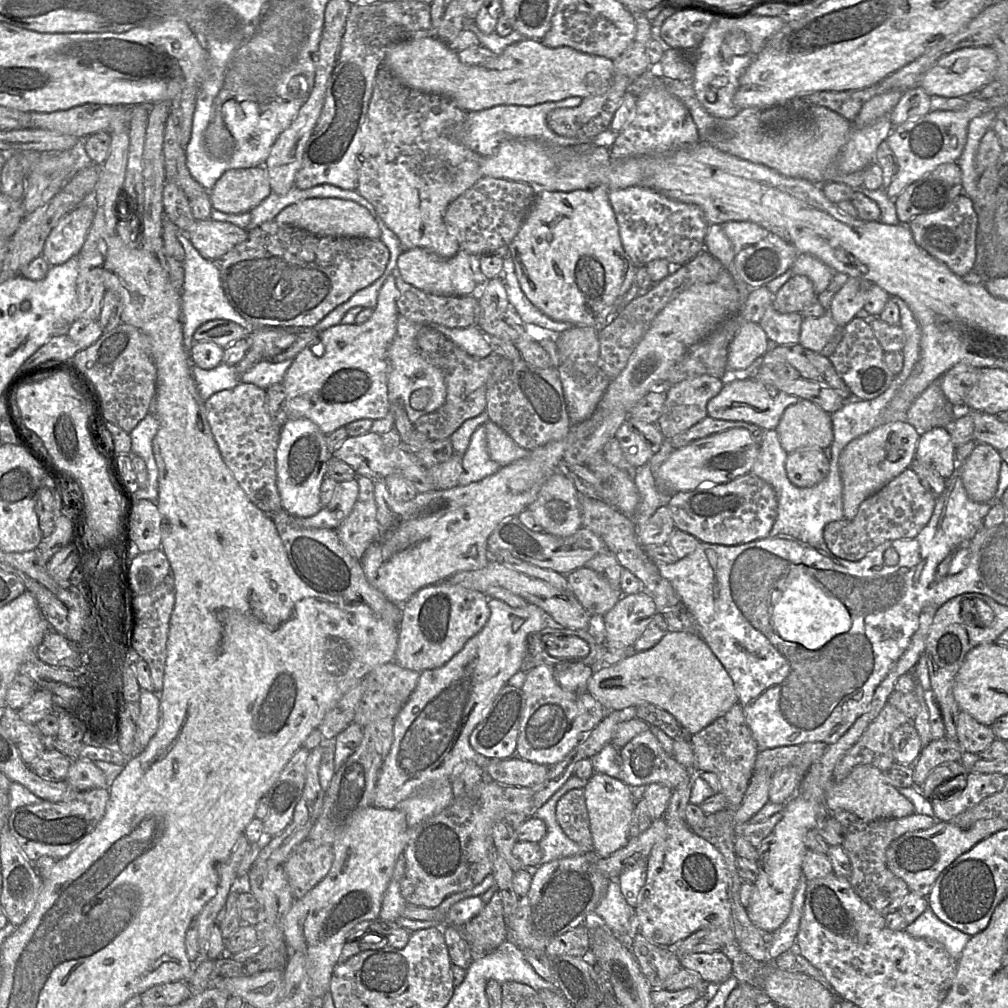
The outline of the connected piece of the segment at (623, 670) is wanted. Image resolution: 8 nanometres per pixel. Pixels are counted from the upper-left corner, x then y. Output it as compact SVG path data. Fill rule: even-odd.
M669 632L652 648L632 653L620 662L599 666L588 681L587 691L608 711L622 710L649 703L671 715L691 734L701 731L724 715L738 702L733 682L700 635L689 632Z

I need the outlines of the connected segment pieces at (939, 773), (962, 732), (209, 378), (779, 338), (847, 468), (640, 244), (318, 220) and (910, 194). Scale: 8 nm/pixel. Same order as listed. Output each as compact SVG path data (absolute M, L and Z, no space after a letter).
M947 761L932 769L919 789L929 800L942 801L966 786L968 773L960 761Z
M962 710L958 714L956 734L964 752L975 754L982 752L996 739L990 726L979 723Z
M221 363L213 369L202 369L192 364L192 375L202 400L208 400L213 394L231 389L242 382L236 365Z
M770 304L759 324L771 342L787 345L799 343L802 320L799 312L780 313Z
M899 420L878 425L848 443L839 458L843 484L843 512L847 520L856 516L860 504L865 499L911 466L919 438L919 432L911 424L906 420Z
M641 186L611 190L609 200L619 227L623 249L635 267L663 259L674 269L705 250L705 236L710 224L698 206L671 199Z
M314 198L304 200L283 209L275 220L287 226L303 229L315 235L332 237L356 237L379 240L379 224L369 210L360 204L338 198Z
M957 162L942 164L894 198L899 223L908 224L917 215L942 209L962 194L962 176Z

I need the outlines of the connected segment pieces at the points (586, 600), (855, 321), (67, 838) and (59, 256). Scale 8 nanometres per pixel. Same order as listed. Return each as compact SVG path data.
M588 567L569 573L567 579L570 591L594 619L606 614L623 595L619 588Z
M854 317L840 327L841 337L834 352L829 357L834 368L848 386L853 399L871 400L884 393L895 375L884 361L885 351L876 339L869 318Z
M98 788L80 791L69 801L40 801L11 811L7 827L30 862L44 856L60 860L70 854L96 828L104 817L108 799L109 789Z
M93 194L64 216L51 230L41 254L50 266L63 264L79 254L93 224L95 212Z

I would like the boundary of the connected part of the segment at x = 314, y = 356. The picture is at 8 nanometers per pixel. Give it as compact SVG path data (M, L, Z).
M392 273L383 283L373 308L372 317L363 324L338 324L320 331L315 340L294 358L281 383L285 391L284 413L286 420L308 418L326 435L359 419L378 420L391 409L387 376L389 371L388 350L396 334L399 316L397 300L400 292Z

